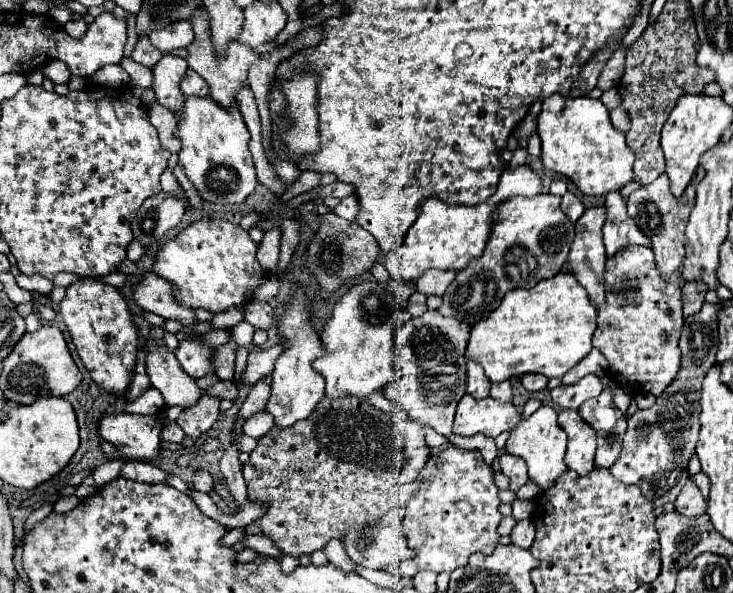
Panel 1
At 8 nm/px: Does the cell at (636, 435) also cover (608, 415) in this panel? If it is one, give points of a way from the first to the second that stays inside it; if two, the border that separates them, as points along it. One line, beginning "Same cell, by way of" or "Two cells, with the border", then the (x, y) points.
Two cells, with the border (610, 469), (612, 469), (613, 464), (616, 464), (617, 458), (619, 458), (619, 456), (621, 455), (623, 449), (623, 438), (628, 428), (627, 419)

